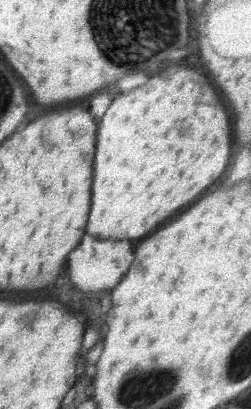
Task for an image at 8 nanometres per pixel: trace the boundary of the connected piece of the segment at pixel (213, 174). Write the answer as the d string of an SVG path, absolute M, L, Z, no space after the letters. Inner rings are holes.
M169 66L169 68L165 68L163 72L151 76L147 80L147 84L143 84L143 86L139 86L135 90L129 90L125 94L119 94L111 102L111 106L107 108L105 116L102 116L101 120L99 120L93 166L91 210L87 221L87 234L98 240L100 239L99 236L104 240L117 238L117 241L123 241L123 238L127 238L127 240L137 239L138 241L143 239L145 234L153 232L161 222L165 222L167 218L171 218L173 214L177 214L183 206L187 206L197 196L201 196L203 190L209 184L213 184L223 174L223 170L225 170L225 166L229 162L229 156L231 156L231 120L229 120L229 114L227 114L227 110L225 110L225 106L223 106L223 102L221 102L221 98L217 94L217 90L211 86L209 78L203 76L199 70L189 68L189 66Z

